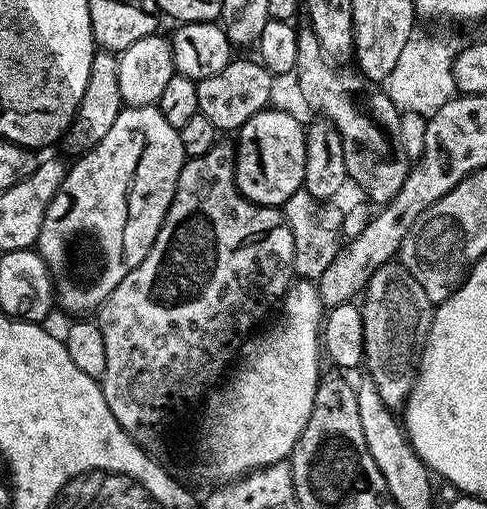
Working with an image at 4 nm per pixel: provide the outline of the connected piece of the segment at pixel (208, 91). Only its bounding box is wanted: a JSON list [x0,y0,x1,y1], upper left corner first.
[197,58,274,133]

